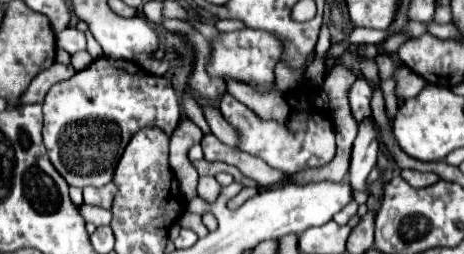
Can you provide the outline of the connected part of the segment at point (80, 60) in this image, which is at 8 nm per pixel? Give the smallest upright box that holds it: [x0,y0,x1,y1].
[70,50,91,71]

